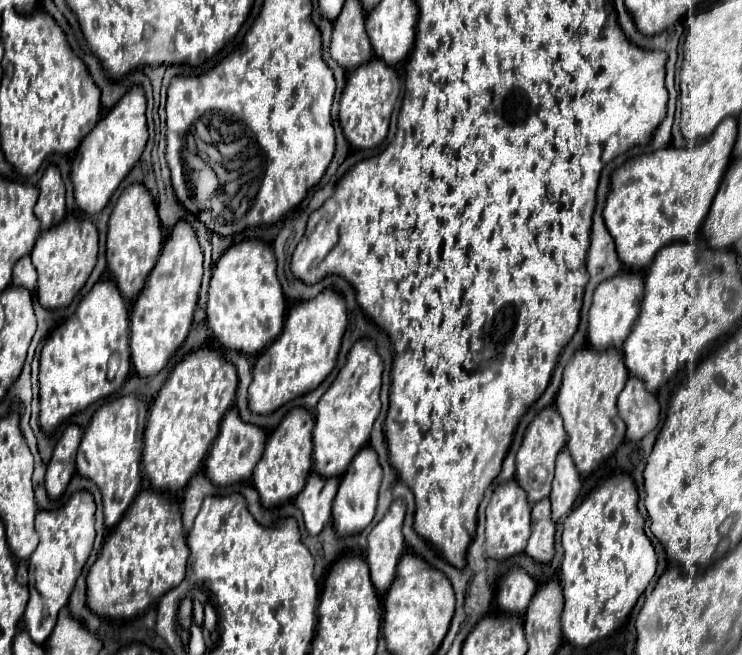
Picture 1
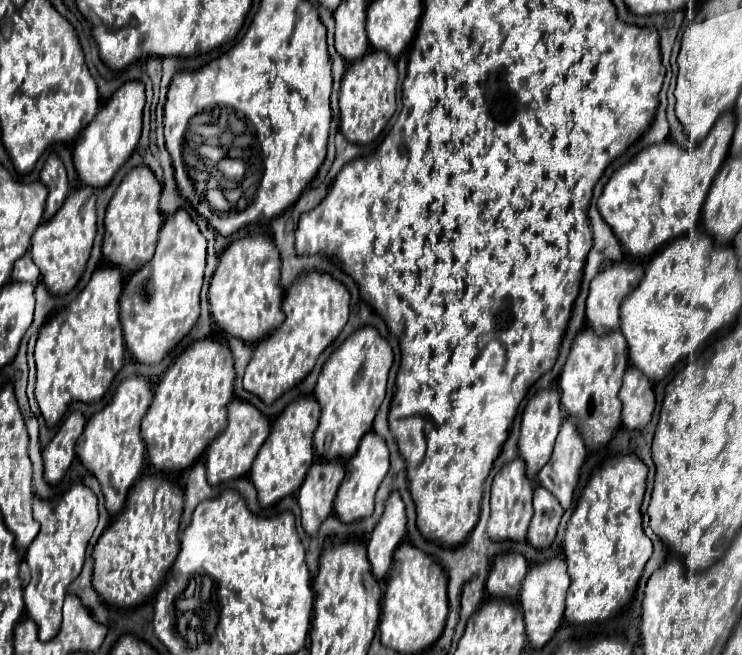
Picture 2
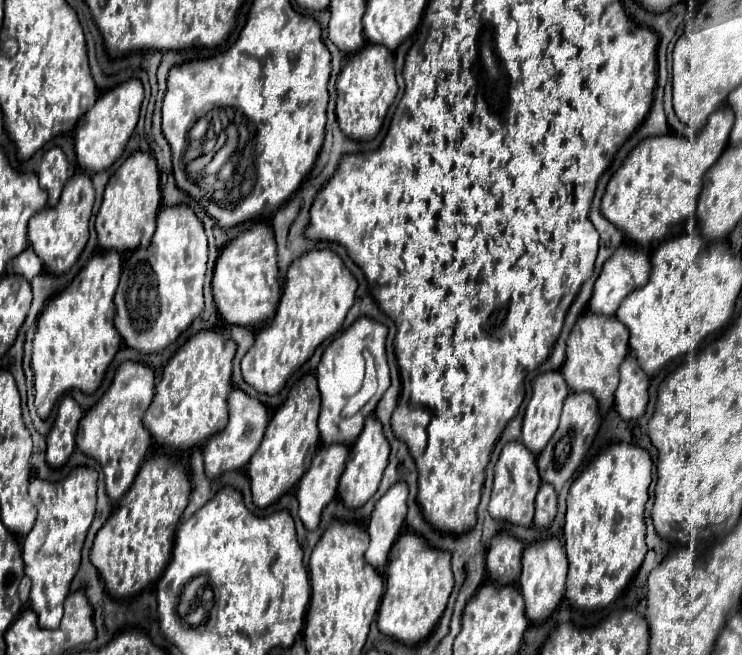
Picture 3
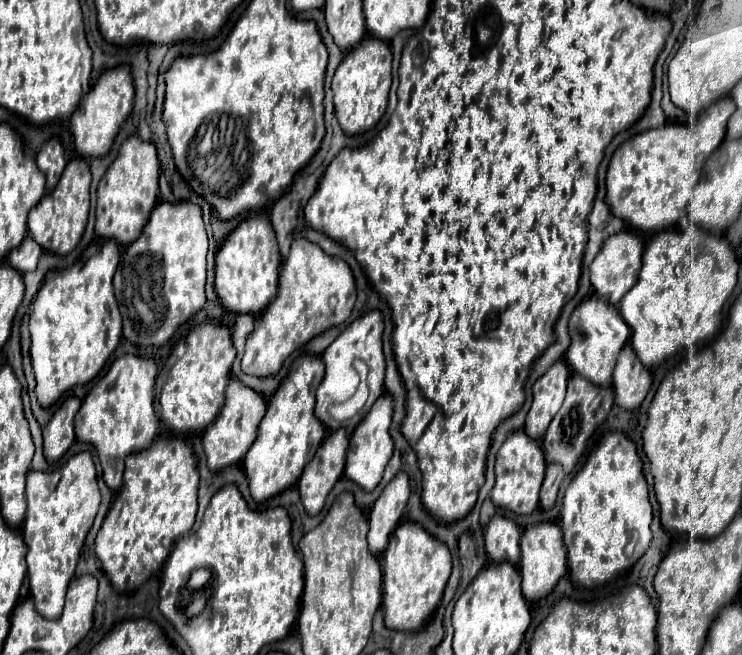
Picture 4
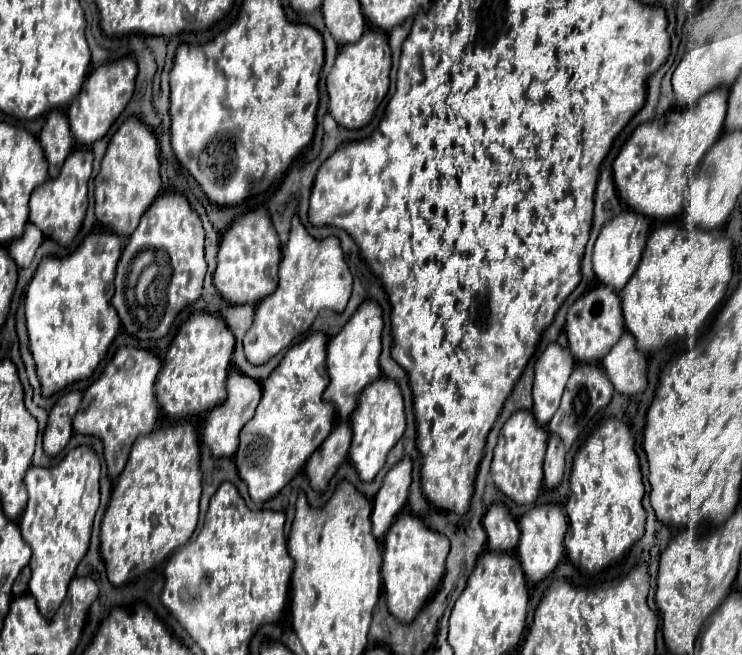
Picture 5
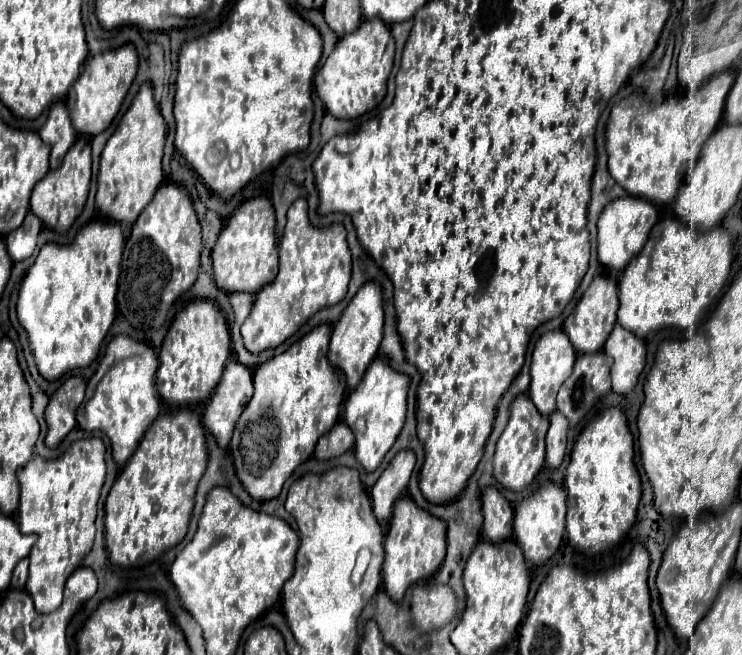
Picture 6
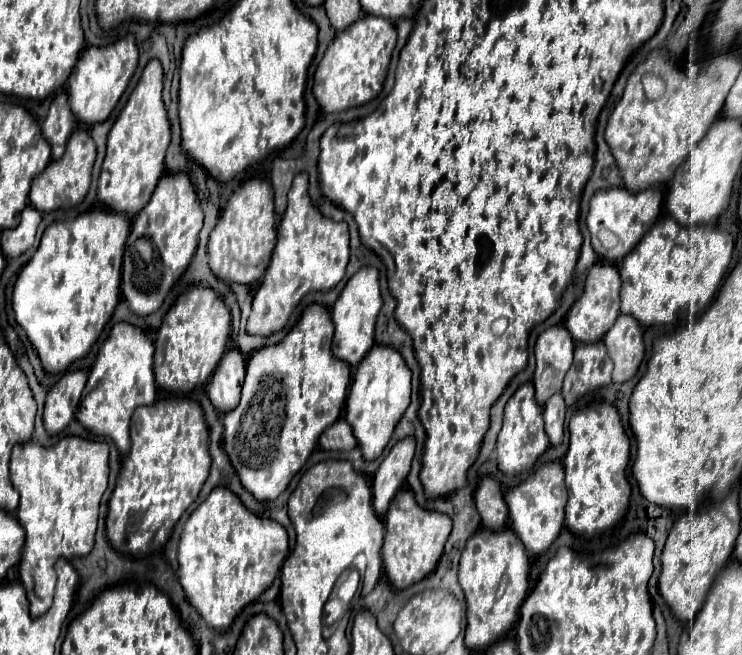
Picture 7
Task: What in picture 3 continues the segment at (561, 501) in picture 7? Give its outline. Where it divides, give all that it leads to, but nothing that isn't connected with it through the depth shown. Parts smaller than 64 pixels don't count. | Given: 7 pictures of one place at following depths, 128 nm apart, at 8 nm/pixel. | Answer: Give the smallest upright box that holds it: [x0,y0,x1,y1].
[520,538,568,624]

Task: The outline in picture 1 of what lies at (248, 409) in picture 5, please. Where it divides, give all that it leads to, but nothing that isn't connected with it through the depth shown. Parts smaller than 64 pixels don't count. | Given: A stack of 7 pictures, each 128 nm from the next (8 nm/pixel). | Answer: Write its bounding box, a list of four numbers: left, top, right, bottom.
[206,408,266,486]

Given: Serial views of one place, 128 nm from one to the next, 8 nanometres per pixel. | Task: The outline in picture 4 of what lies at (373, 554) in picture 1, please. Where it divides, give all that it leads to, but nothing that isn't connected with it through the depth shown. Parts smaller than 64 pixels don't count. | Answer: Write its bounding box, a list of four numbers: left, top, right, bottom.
[368,474,410,556]

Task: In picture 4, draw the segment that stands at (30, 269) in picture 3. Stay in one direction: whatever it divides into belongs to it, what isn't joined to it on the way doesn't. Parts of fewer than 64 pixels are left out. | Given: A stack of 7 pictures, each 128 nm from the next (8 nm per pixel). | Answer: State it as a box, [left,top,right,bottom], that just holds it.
[8,236,42,274]

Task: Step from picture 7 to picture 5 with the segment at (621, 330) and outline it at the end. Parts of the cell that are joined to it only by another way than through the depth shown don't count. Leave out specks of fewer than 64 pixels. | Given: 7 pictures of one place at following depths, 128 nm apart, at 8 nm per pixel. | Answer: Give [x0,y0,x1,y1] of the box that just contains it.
[602,332,648,394]

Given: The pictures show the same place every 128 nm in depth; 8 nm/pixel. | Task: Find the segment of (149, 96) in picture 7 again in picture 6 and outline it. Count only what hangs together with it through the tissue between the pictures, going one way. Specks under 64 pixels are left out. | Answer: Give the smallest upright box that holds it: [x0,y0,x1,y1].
[96,84,166,224]

